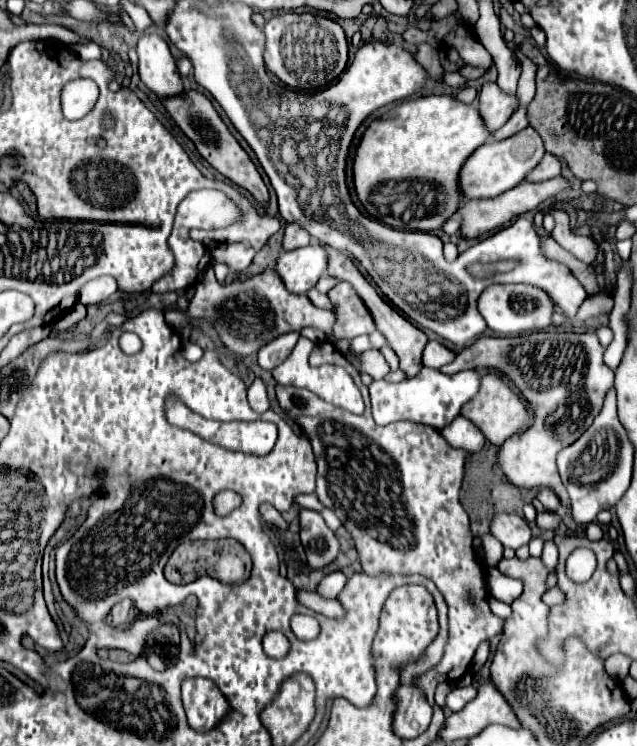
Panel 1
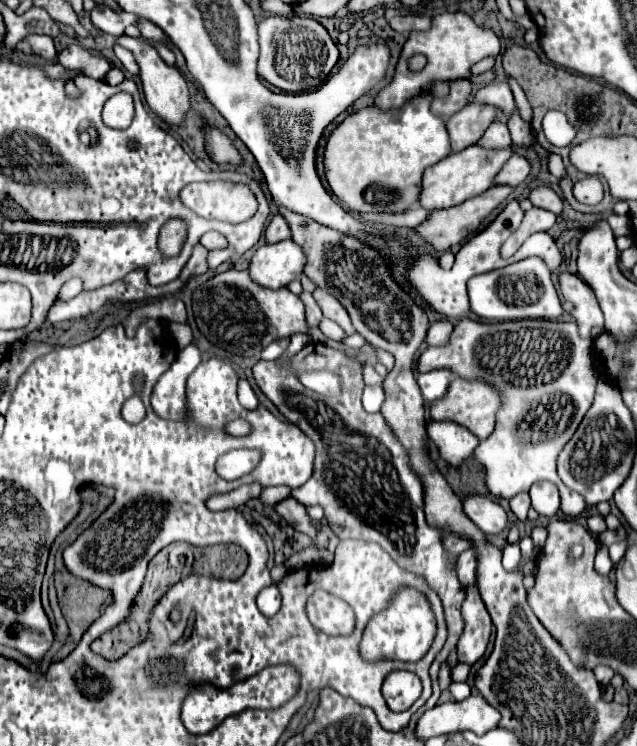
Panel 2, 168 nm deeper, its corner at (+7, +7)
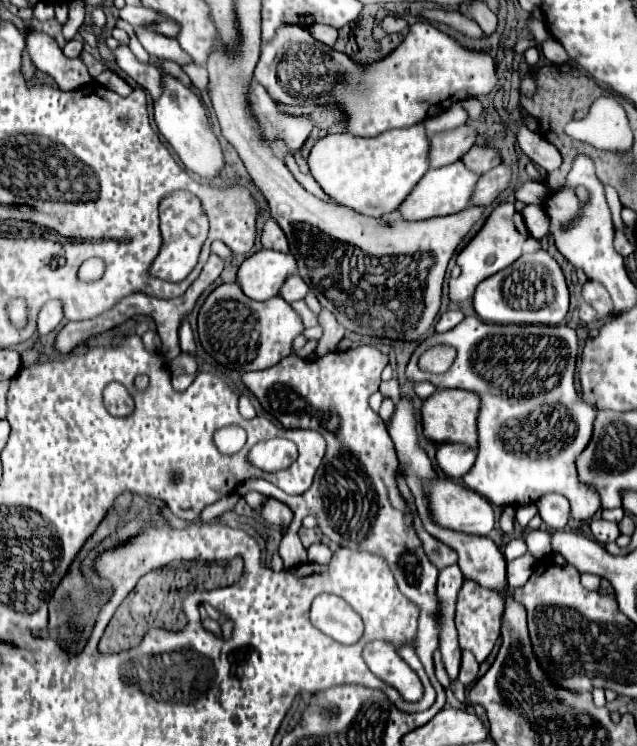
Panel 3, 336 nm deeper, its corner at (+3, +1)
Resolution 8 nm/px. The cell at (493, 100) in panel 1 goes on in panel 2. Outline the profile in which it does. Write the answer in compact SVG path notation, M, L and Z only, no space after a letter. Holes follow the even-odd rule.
M468 102L460 112L448 118L446 128L452 138L452 152L460 152L476 144L482 132L492 124L494 114L496 114L496 106Z

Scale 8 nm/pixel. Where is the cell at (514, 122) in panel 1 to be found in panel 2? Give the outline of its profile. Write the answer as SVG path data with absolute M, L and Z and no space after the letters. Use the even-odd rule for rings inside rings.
M492 122L484 136L478 140L478 146L488 148L488 150L502 150L510 146L510 132L508 126L502 122Z

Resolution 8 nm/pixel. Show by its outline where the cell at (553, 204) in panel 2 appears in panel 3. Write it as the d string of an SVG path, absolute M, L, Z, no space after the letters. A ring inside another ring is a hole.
M526 182L516 190L516 198L524 204L542 204L548 198L550 190L540 182Z

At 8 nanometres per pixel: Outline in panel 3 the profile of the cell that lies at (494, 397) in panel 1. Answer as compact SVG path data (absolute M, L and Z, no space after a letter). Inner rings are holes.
M438 390L422 404L422 426L424 436L436 444L440 442L462 442L472 448L478 446L478 412L480 412L480 396L476 392L466 390Z

